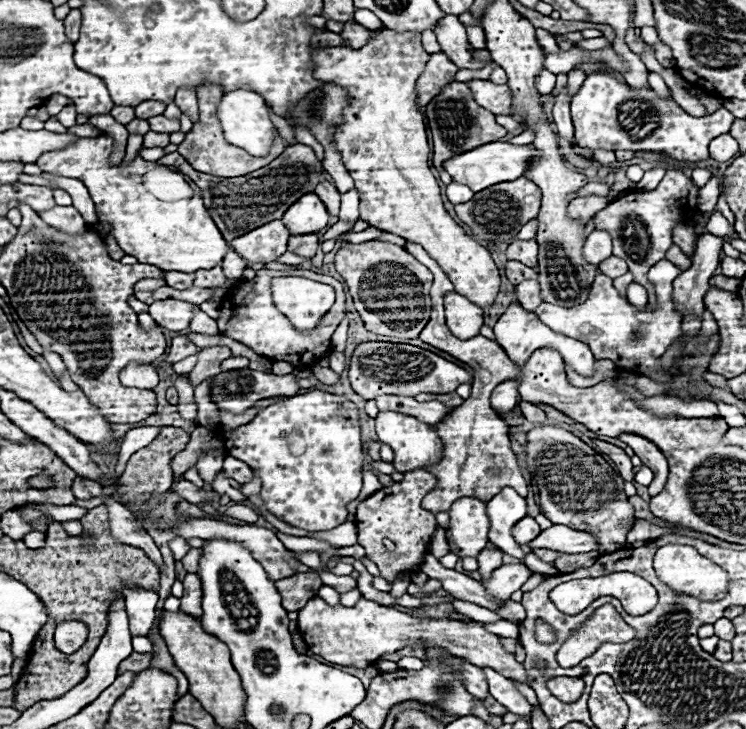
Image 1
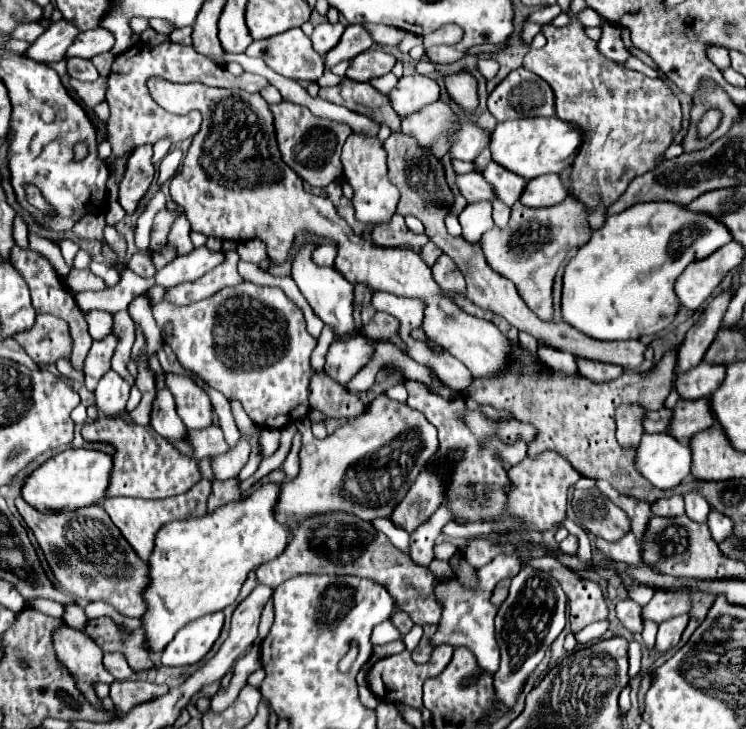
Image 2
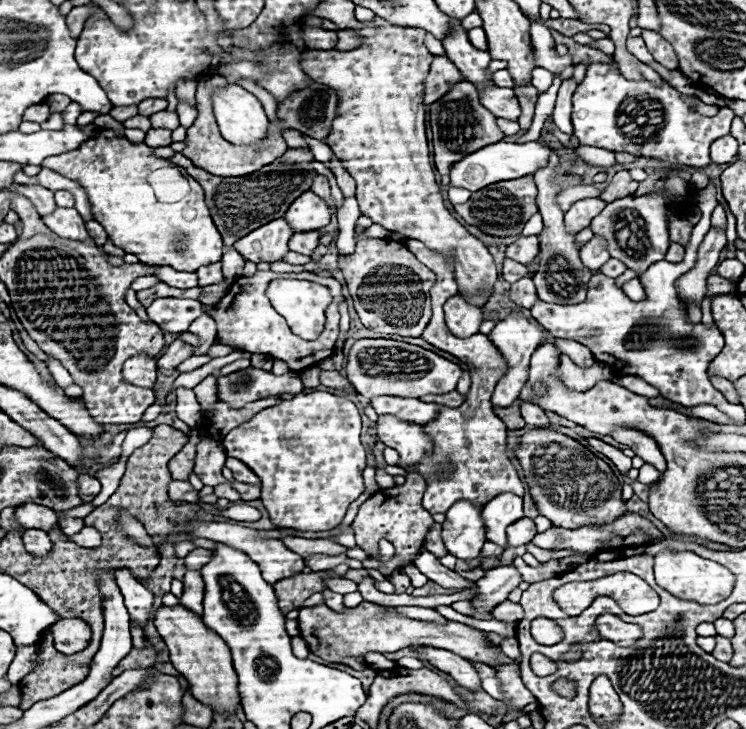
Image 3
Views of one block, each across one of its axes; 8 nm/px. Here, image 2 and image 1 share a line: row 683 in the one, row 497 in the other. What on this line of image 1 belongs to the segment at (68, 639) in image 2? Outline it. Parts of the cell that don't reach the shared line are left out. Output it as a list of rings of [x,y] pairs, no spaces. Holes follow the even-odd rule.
[[[76,478],[74,484],[72,484],[72,492],[76,498],[80,500],[90,500],[91,498],[98,498],[98,496],[104,496],[102,492],[102,486],[94,480],[88,480],[88,478]]]

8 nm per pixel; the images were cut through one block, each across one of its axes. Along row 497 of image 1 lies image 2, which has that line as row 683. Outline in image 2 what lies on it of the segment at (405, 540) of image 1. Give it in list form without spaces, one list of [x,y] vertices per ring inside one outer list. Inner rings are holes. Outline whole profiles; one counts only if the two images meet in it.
[[[438,646],[430,660],[426,664],[416,664],[412,658],[410,658],[410,652],[404,650],[400,654],[394,654],[394,656],[388,656],[388,658],[382,658],[380,662],[376,662],[368,674],[368,686],[374,694],[378,694],[378,680],[384,684],[384,700],[388,702],[402,702],[402,704],[408,704],[412,708],[420,708],[422,706],[422,684],[428,680],[428,678],[434,678],[438,676],[450,662],[452,658],[452,652],[454,648],[452,646]]]

